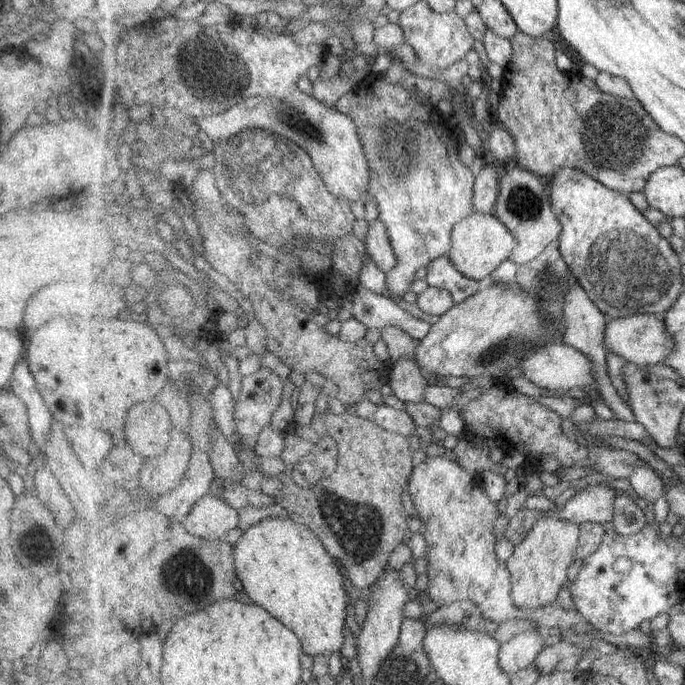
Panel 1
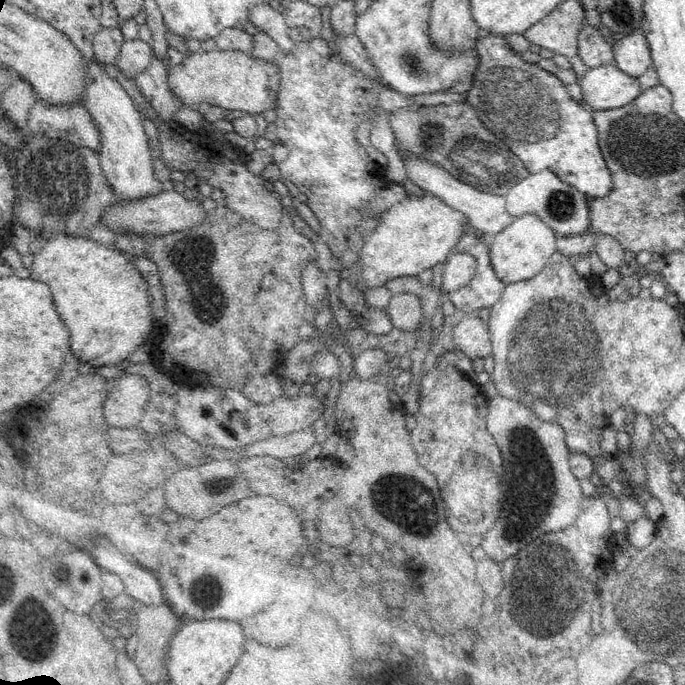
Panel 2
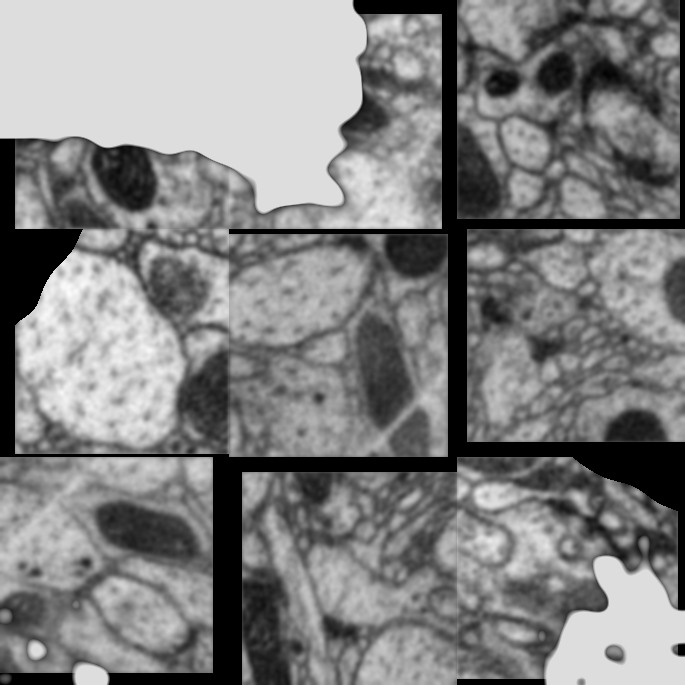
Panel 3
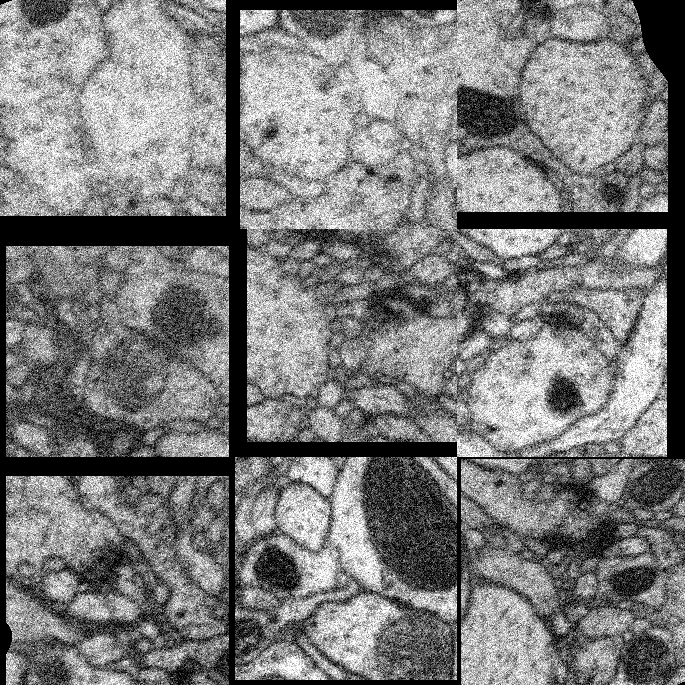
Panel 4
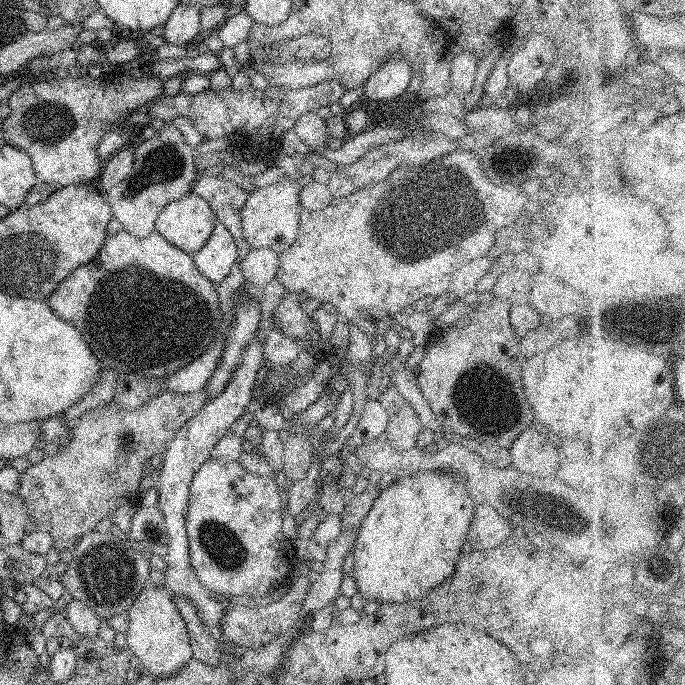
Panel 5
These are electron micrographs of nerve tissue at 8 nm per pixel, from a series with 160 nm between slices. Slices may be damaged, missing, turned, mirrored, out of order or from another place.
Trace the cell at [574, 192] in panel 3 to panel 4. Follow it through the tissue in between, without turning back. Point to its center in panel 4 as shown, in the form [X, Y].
[274, 420]

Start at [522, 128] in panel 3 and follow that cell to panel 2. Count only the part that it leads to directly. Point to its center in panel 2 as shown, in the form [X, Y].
[521, 250]

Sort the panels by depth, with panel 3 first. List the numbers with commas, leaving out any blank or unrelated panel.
3, 5, 4, 1, 2

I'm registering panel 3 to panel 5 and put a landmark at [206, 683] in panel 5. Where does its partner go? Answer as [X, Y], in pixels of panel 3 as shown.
[257, 511]

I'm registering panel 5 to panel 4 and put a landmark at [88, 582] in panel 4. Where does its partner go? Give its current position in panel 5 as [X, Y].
[265, 26]

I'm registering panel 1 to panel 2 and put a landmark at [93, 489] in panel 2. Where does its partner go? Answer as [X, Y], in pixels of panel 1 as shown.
[123, 523]

